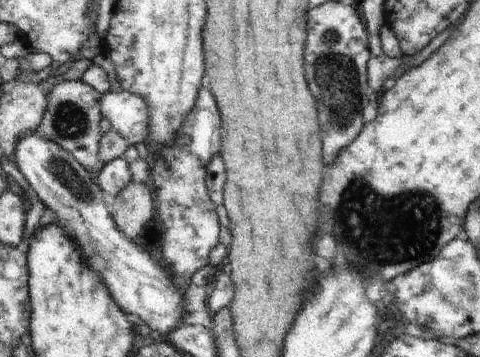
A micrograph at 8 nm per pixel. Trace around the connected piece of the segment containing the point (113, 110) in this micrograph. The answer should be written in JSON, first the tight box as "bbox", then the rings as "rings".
{"bbox":[99,91,149,146],"rings":[[[121,91],[106,92],[99,102],[102,119],[110,123],[131,146],[148,144],[149,109],[141,97]]]}

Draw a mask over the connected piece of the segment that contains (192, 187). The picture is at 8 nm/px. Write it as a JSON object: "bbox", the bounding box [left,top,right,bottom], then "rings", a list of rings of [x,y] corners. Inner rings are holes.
{"bbox":[149,88,220,294],"rings":[[[200,88],[196,106],[184,120],[175,140],[168,144],[156,158],[149,160],[154,182],[152,194],[156,195],[159,229],[164,233],[162,254],[170,266],[170,278],[184,294],[190,288],[192,275],[208,264],[208,252],[220,242],[218,216],[204,186],[204,168],[208,160],[220,152],[220,114],[208,88]]]}

